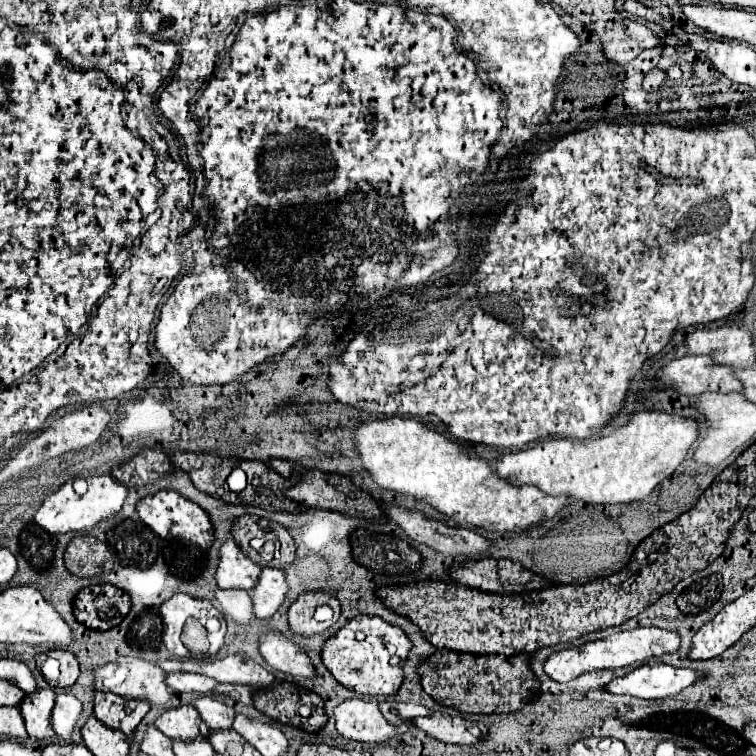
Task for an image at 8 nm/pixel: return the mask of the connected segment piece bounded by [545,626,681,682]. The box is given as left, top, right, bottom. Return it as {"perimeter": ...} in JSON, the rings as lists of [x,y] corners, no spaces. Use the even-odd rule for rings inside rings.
{"perimeter":[[[633,628],[633,630],[620,631],[617,634],[605,636],[595,642],[585,642],[575,648],[567,648],[561,652],[555,652],[547,662],[545,662],[545,672],[555,680],[555,682],[569,682],[585,672],[593,670],[613,670],[621,666],[631,666],[639,662],[647,662],[649,658],[657,658],[663,654],[677,652],[681,644],[681,634],[673,630],[663,630],[663,628]]]}

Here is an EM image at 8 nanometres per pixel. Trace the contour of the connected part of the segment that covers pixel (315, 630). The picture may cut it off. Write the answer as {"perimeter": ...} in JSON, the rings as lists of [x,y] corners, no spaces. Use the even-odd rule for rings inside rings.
{"perimeter":[[[307,592],[307,594],[301,594],[289,606],[289,626],[295,634],[307,638],[307,636],[315,636],[315,634],[321,634],[327,628],[331,628],[339,620],[339,614],[341,614],[341,610],[339,610],[339,602],[335,596],[329,596],[325,592]],[[321,604],[331,606],[335,612],[329,622],[317,622],[313,618],[315,608]]]}

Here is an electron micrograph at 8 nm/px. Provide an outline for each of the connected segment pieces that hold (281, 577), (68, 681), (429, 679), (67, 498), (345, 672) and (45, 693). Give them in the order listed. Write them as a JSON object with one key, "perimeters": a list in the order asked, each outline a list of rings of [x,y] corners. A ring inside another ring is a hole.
{"perimeters":[[[[263,568],[261,578],[251,594],[253,610],[257,618],[271,618],[287,598],[285,572],[277,568]]],[[[51,650],[51,652],[47,652],[47,656],[53,656],[61,662],[61,676],[53,686],[57,686],[57,688],[73,686],[79,678],[79,662],[75,660],[75,656],[65,650]]],[[[437,650],[419,666],[423,690],[435,702],[467,714],[517,712],[535,700],[539,696],[539,678],[523,676],[523,670],[531,670],[529,654],[477,656],[453,650]]],[[[111,474],[73,478],[67,480],[55,494],[45,498],[43,506],[35,514],[35,522],[49,534],[83,532],[97,526],[101,520],[107,520],[109,516],[115,516],[117,512],[121,512],[127,494],[129,494],[129,488],[123,486],[119,480],[113,480]]],[[[355,616],[333,638],[325,642],[323,664],[345,688],[357,694],[393,696],[403,684],[403,666],[411,648],[413,642],[403,632],[403,628],[389,624],[379,616]],[[357,632],[363,632],[365,638],[357,640]]],[[[37,690],[31,696],[25,696],[19,710],[25,720],[25,728],[33,740],[55,740],[57,734],[51,726],[51,712],[55,704],[53,690]]]]}

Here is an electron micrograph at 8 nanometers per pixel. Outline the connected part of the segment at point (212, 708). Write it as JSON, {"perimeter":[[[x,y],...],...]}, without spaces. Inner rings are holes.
{"perimeter":[[[201,696],[195,702],[195,708],[211,730],[229,730],[233,726],[233,720],[235,720],[233,708],[229,708],[227,704],[219,702],[211,696]]]}

